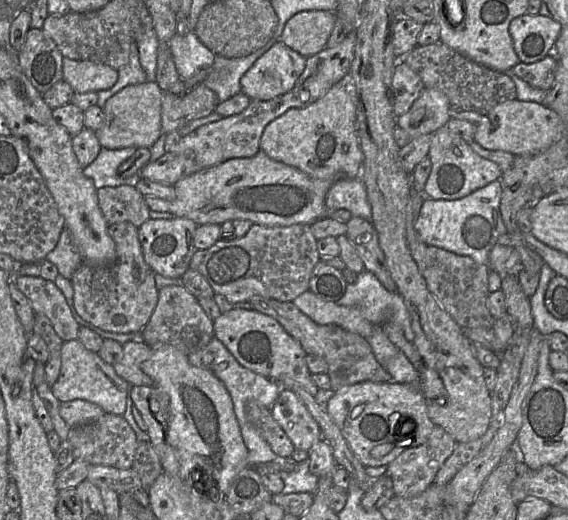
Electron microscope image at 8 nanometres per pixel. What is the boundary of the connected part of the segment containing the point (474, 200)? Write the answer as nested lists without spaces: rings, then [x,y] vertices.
[[[500,179],[455,200],[435,200],[426,197],[415,221],[415,230],[426,244],[458,255],[469,256],[489,267],[489,254],[506,228],[500,216],[502,185]]]

